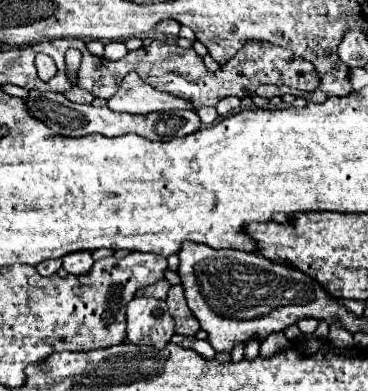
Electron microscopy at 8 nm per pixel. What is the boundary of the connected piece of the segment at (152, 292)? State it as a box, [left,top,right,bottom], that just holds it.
[137,280,171,300]

